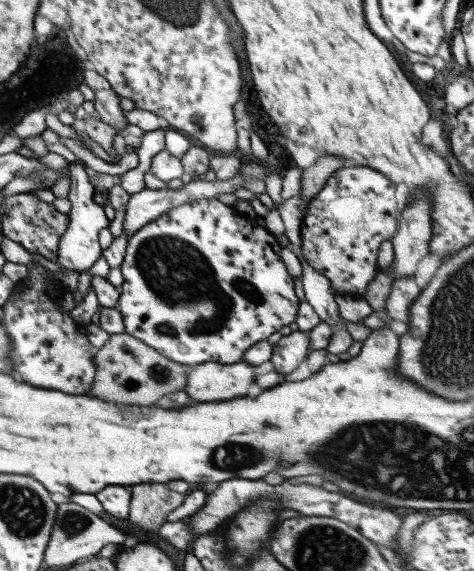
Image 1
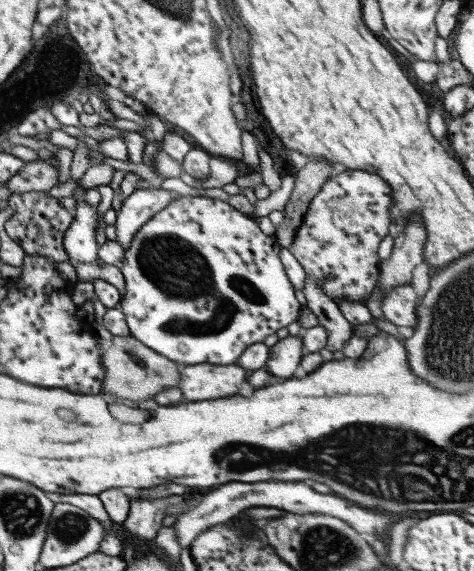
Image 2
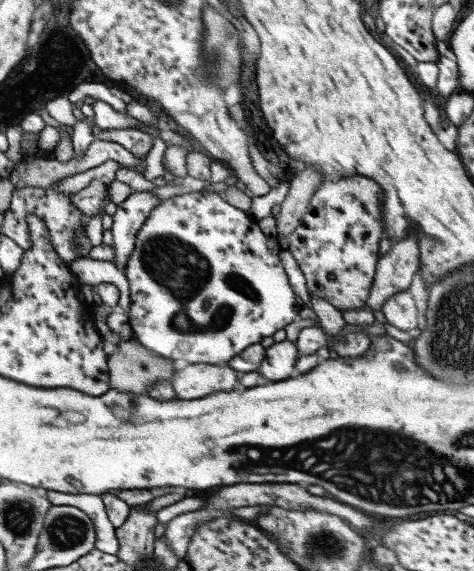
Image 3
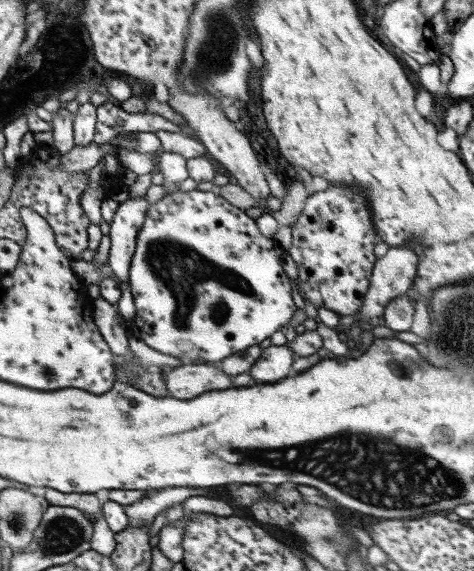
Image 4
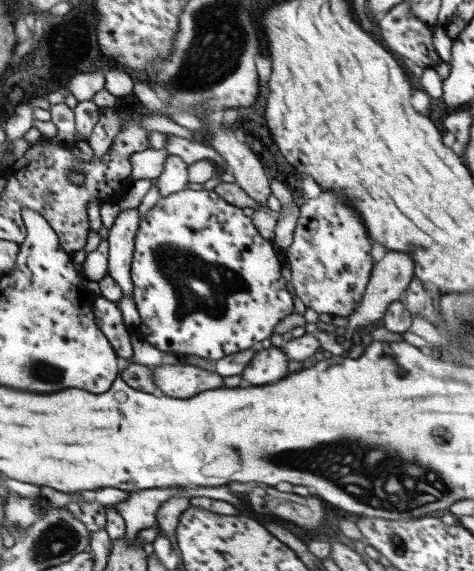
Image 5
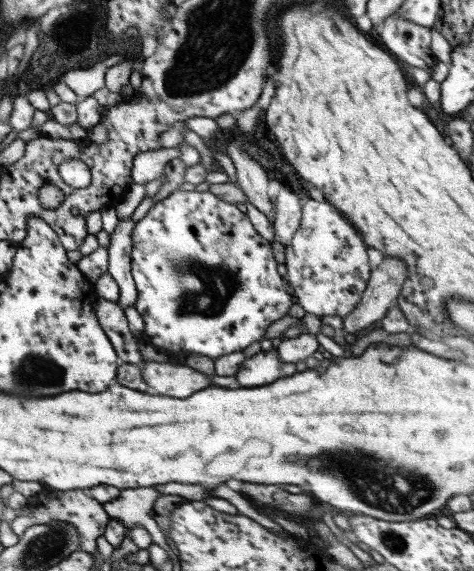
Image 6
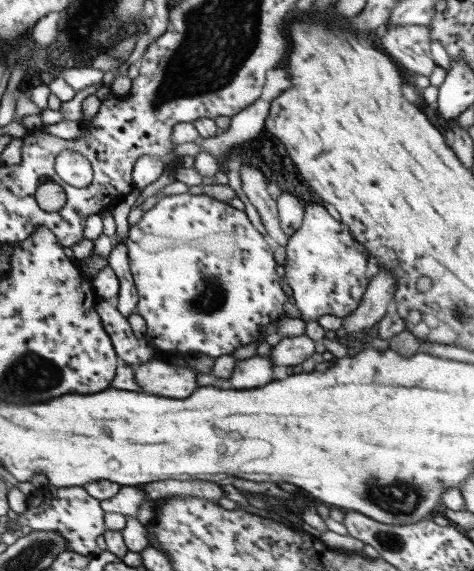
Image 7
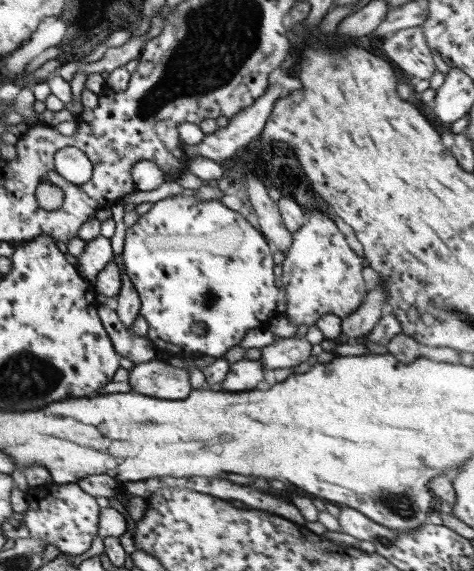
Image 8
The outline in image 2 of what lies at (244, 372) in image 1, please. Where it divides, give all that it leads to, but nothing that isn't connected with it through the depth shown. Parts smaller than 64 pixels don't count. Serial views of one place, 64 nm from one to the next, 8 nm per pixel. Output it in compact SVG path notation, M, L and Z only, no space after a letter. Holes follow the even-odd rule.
M235 363L225 366L185 364L179 375L179 383L175 387L181 390L185 400L209 400L219 396L231 396L239 390L243 381L247 380L248 373Z

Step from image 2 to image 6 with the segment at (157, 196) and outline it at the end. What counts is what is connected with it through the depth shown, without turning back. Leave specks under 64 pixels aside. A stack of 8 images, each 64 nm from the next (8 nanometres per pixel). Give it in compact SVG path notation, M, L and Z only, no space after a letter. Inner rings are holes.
M131 218L117 220L117 224L109 234L108 266L106 272L115 279L119 290L118 305L123 309L125 306L133 306L137 290L130 273L131 229L135 222Z

